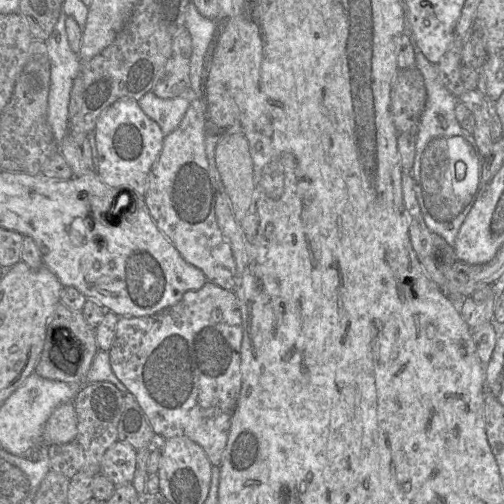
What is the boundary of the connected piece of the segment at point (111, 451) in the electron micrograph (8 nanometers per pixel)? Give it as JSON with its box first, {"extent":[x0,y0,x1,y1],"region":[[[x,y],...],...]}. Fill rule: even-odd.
{"extent":[101,441,137,486],"region":[[[116,441],[103,455],[101,474],[116,486],[131,483],[137,470],[137,450],[127,443]]]}

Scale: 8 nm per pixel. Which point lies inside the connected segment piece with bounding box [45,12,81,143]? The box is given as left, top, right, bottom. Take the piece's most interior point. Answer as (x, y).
(65, 64)

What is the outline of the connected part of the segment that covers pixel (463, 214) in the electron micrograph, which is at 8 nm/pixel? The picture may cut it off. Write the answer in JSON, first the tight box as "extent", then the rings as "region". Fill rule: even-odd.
{"extent":[406,25,484,246],"region":[[[409,25],[406,35],[415,52],[415,67],[421,72],[427,91],[415,134],[415,159],[411,169],[414,191],[427,228],[453,246],[481,188],[484,158],[479,154],[472,134],[463,130],[456,120],[457,98],[443,85],[436,65],[430,63],[417,46]]]}

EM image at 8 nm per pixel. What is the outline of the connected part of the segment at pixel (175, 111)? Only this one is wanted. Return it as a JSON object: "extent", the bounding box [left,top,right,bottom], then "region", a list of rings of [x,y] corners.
{"extent":[137,91,192,136],"region":[[[149,91],[137,102],[143,112],[160,126],[166,136],[179,126],[192,97],[180,96],[163,99]]]}

